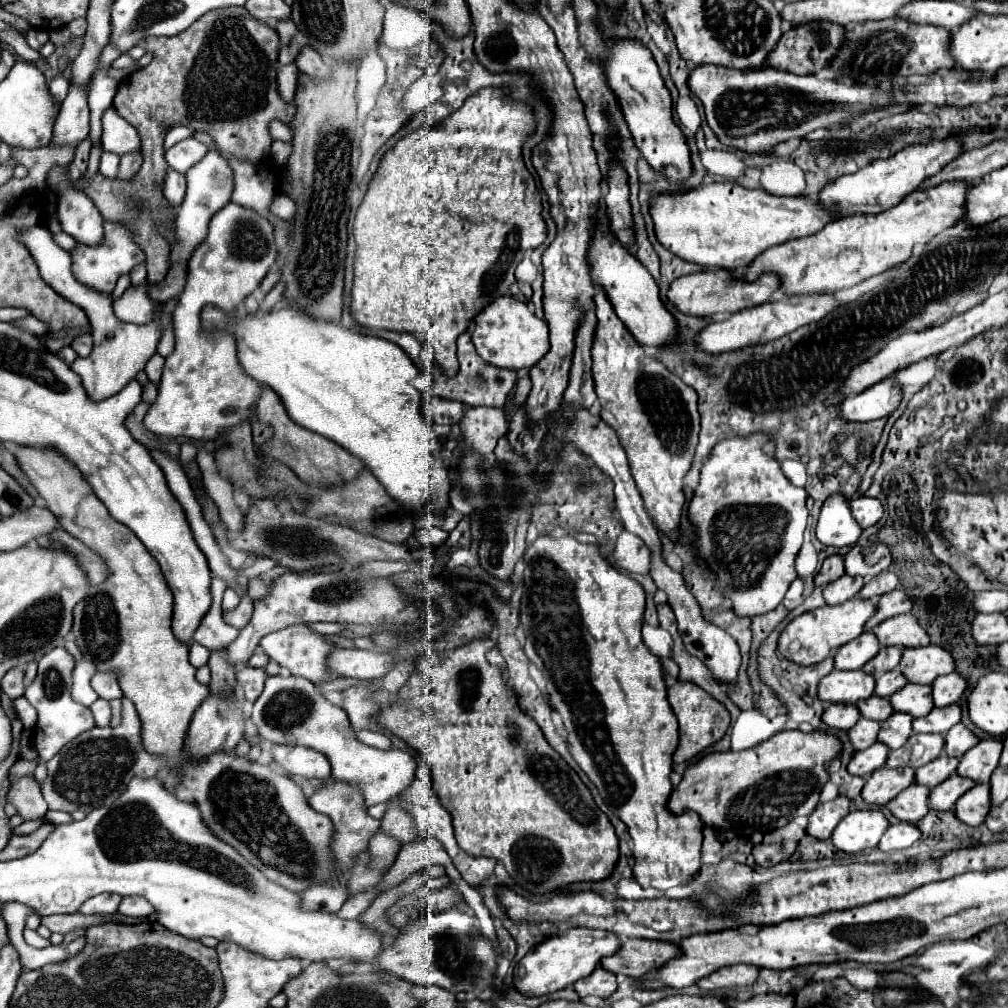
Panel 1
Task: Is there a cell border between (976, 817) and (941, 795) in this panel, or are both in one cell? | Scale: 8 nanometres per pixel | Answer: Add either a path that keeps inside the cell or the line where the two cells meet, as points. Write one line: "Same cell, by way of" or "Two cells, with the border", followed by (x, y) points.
Two cells, with the border (954, 809), (956, 802), (964, 794), (966, 794), (968, 790), (971, 790), (977, 783)

